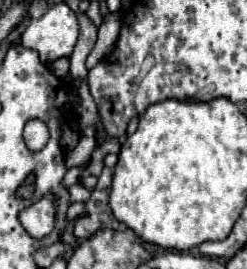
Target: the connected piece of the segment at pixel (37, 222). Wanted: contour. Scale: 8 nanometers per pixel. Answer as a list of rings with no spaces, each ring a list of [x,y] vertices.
[[[42,197],[38,203],[30,205],[26,211],[20,213],[24,229],[36,239],[48,235],[54,229],[54,217],[56,217],[54,197]]]

